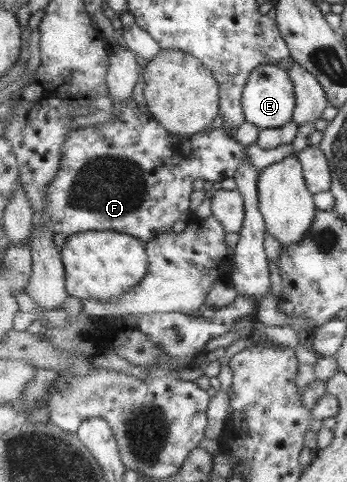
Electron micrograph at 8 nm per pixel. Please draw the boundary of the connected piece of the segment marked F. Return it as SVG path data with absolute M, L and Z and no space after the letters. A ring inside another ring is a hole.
M113 98L113 115L118 119L116 123L105 123L105 124L94 124L88 125L86 127L81 127L75 129L69 137L69 140L65 143L63 148L63 158L61 159L61 170L57 173L55 180L50 184L49 192L48 192L48 202L47 209L43 211L43 214L49 218L49 228L51 228L51 232L53 236L56 234L63 234L68 239L73 235L77 235L78 233L89 232L89 231L115 231L123 234L127 234L133 237L136 237L141 243L147 244L151 243L153 240L156 240L157 237L167 233L169 230L173 228L173 224L177 222L177 220L181 220L183 218L183 214L190 213L189 206L191 206L191 194L193 194L193 182L195 182L195 178L204 178L206 180L220 180L222 178L234 178L238 168L241 166L241 163L244 163L245 159L251 159L252 163L255 167L257 167L260 171L268 166L271 166L274 162L279 162L288 156L296 154L295 148L293 148L293 144L284 144L280 147L265 150L261 148L256 143L252 143L249 146L241 145L239 142L234 139L234 137L227 131L224 130L224 125L215 129L211 126L206 128L203 132L199 132L193 136L194 140L192 141L192 153L190 157L186 157L183 152L177 147L177 144L169 142L169 134L167 128L164 127L163 124L160 123L159 120L156 119L155 116L148 110L143 111L135 100L124 100L123 102L119 102L118 100Z

